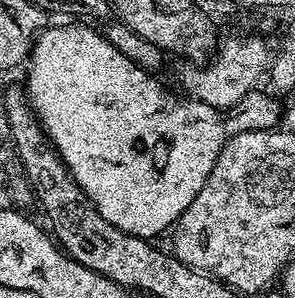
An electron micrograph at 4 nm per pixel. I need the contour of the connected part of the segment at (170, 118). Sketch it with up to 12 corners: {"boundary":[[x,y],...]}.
{"boundary":[[85,24],[46,27],[23,81],[83,194],[168,233],[249,94],[180,100]]}

